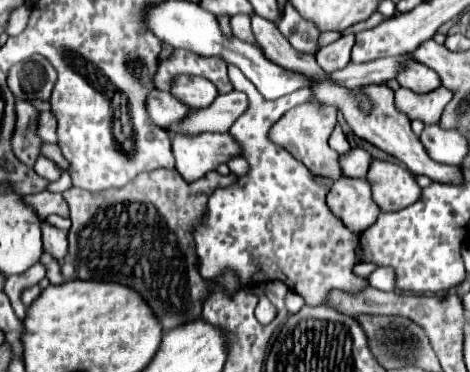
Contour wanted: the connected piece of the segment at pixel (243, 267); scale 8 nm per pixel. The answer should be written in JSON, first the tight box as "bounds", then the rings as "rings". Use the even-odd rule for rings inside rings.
{"bounds":[191,66,369,306],"rings":[[[229,66],[229,80],[235,90],[249,96],[249,110],[229,128],[229,134],[249,162],[249,172],[237,182],[217,188],[207,202],[207,212],[191,230],[199,260],[199,274],[215,280],[225,272],[233,272],[241,286],[261,282],[283,282],[297,292],[307,306],[329,304],[333,290],[361,294],[369,282],[353,272],[363,262],[359,234],[347,230],[327,206],[331,186],[317,180],[305,164],[295,160],[287,150],[267,138],[269,128],[287,110],[309,100],[313,92],[299,90],[275,102],[265,100],[257,88],[235,66]]]}

